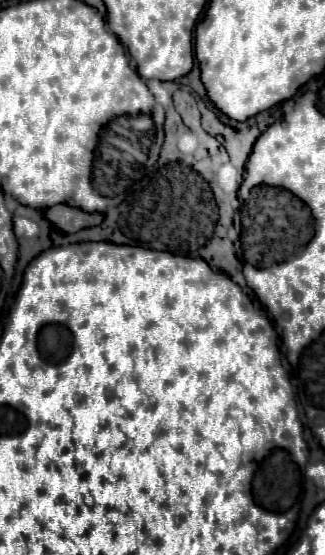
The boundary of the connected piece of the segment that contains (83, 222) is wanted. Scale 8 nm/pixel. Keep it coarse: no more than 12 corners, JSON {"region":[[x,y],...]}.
{"region":[[67,204],[47,208],[45,216],[67,234],[99,226],[101,212]]}

